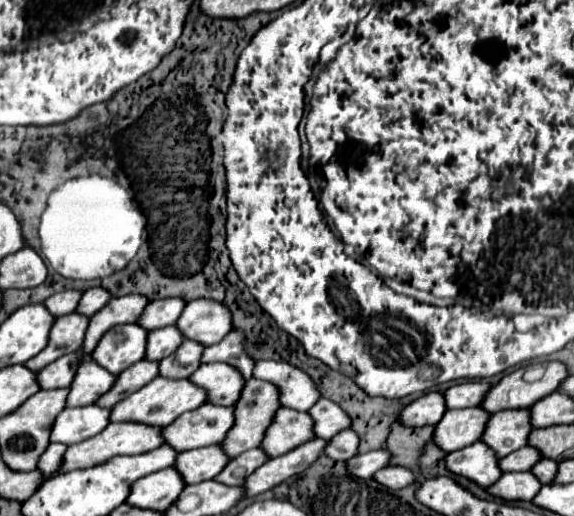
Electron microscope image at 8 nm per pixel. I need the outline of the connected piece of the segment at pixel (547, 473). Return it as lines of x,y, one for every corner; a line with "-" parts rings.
544,458
542,462
538,462
538,466
534,466
532,474
536,474
542,484
550,484
552,478
554,478
554,474
556,474
556,468
558,468
558,462

